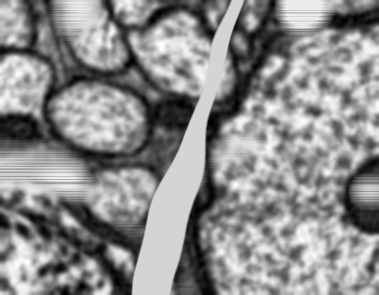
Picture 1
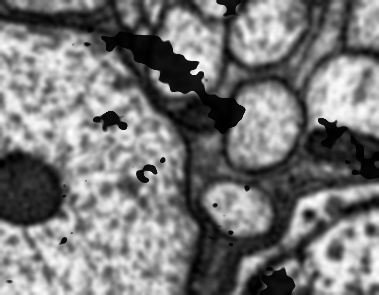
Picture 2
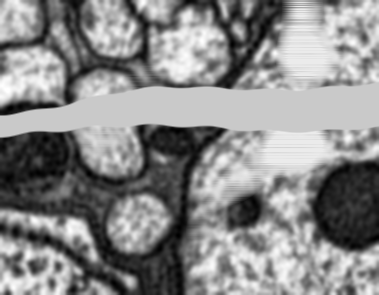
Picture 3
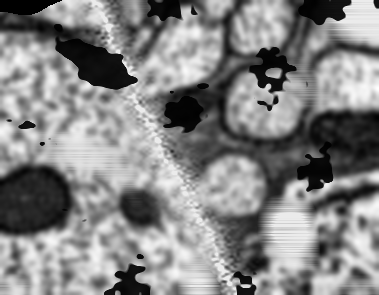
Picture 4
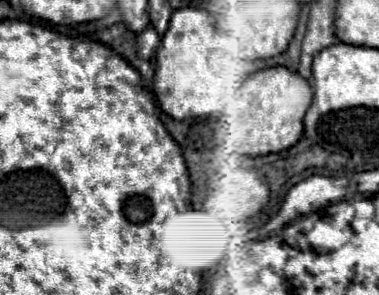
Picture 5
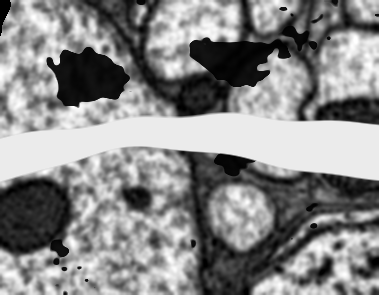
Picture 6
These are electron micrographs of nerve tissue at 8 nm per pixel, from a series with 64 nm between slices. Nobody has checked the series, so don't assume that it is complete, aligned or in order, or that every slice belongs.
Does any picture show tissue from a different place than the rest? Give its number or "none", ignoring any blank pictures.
none

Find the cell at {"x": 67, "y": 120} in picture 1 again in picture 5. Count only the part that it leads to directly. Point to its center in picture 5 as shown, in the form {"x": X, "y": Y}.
{"x": 267, "y": 116}

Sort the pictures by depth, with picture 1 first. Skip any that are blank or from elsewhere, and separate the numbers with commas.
1, 2, 3, 4, 5, 6

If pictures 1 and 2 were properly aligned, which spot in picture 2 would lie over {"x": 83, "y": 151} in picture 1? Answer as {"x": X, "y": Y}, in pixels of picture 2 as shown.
{"x": 270, "y": 168}

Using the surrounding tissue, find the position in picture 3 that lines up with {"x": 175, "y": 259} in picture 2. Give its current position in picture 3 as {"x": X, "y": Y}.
{"x": 199, "y": 278}

